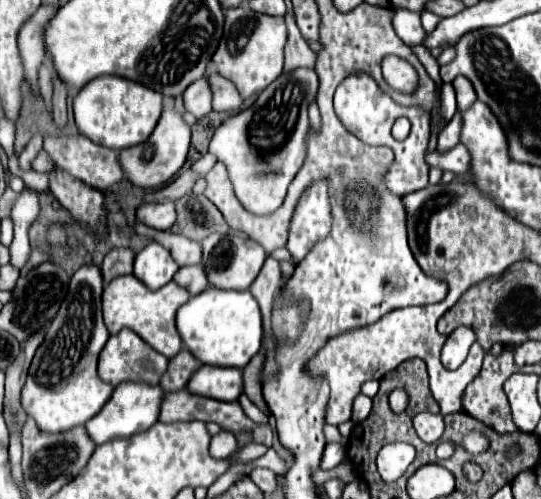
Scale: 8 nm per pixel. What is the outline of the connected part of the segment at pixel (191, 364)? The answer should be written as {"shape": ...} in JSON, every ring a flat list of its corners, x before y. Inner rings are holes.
{"shape":[[182,348,170,362,168,362,168,370,164,372,160,384,164,384,164,388,168,388,168,392,186,388,188,380,192,378,192,374,200,368,202,364,192,356,192,352,188,348]]}

